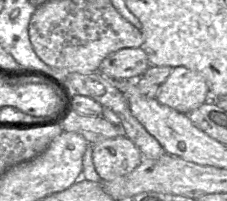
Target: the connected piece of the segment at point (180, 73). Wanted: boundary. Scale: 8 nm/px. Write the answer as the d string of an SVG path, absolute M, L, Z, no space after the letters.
M179 66L173 68L166 81L159 86L155 99L162 105L187 114L210 100L210 90L202 75L186 67Z

